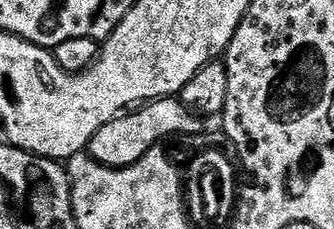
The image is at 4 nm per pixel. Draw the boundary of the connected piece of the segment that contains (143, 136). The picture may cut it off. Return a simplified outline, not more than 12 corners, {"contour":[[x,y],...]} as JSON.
{"contour":[[178,98],[128,110],[91,139],[106,167],[133,165],[200,116]]}

